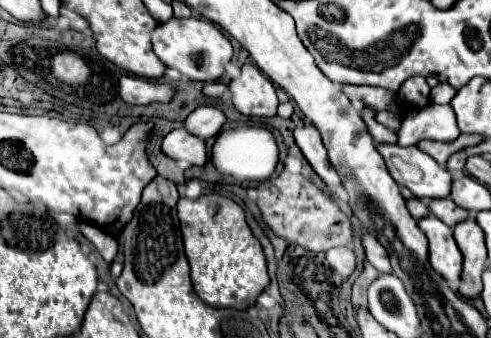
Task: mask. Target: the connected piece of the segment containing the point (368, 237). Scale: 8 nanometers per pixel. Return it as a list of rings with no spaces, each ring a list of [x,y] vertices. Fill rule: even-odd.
[[[363,232],[361,242],[363,242],[363,248],[365,248],[367,260],[369,260],[381,274],[383,274],[383,272],[391,272],[391,264],[389,264],[387,250],[377,242],[377,238],[373,238],[373,234],[369,234],[369,232]]]

